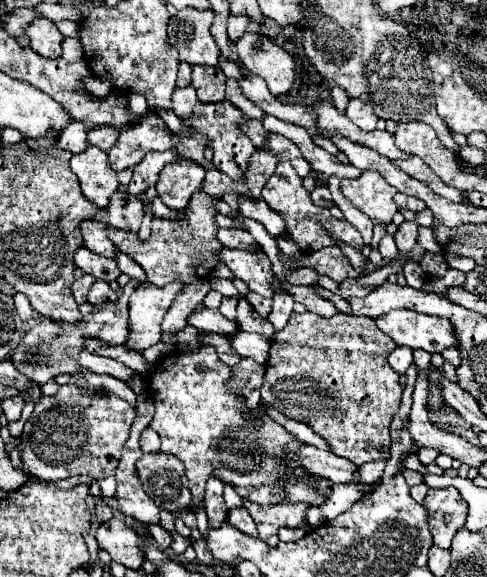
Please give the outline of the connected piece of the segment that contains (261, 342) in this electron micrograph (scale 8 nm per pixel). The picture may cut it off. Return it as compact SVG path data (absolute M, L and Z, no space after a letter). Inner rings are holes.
M238 332L236 338L232 340L232 348L244 358L252 358L258 364L266 364L270 352L270 340L260 334Z

